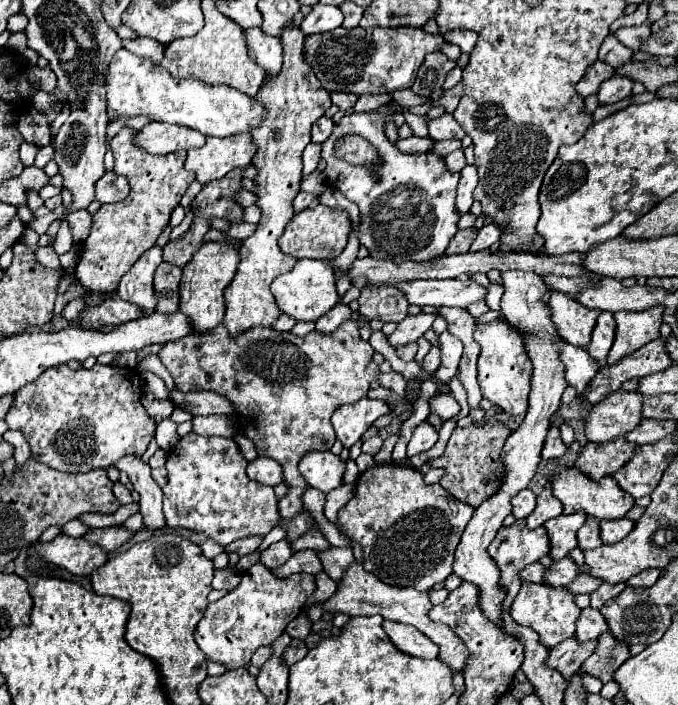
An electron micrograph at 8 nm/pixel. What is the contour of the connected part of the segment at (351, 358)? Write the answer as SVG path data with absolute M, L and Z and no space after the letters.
M353 319L331 335L311 331L305 337L257 325L237 335L235 343L225 325L217 325L207 333L169 341L157 353L181 391L205 389L227 397L235 405L237 417L251 429L243 435L255 443L257 453L275 459L283 467L283 483L291 489L279 499L283 519L293 519L303 511L301 495L309 489L299 475L297 463L309 451L331 449L337 439L331 427L333 411L339 405L363 399L369 383L377 377L379 369L371 355L373 347L359 337Z

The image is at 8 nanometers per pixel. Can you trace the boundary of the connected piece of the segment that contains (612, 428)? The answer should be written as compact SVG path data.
M623 389L609 393L593 405L585 417L585 437L595 443L605 443L629 433L641 421L641 393L627 393Z

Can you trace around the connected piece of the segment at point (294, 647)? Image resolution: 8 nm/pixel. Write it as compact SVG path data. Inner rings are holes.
M293 639L291 645L283 651L283 663L285 663L287 667L291 667L291 665L295 665L297 661L301 661L305 655L307 655L305 643L299 641L299 639Z

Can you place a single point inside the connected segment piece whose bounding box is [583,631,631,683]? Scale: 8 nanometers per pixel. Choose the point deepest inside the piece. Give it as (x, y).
(609, 654)

